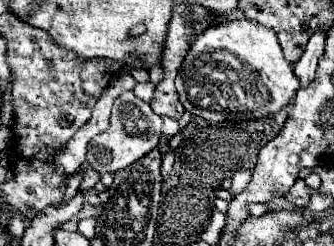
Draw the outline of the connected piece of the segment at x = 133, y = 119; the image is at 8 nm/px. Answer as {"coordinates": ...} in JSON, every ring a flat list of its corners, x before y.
{"coordinates":[[124,92,116,98,116,102,112,106,110,128,106,132,94,136,88,142,86,162,100,174,118,172,118,170,134,164,142,156,146,156,150,150,154,150,158,144,158,138,160,138,160,130,162,130,162,118,158,118,144,100,136,98,134,92]]}

